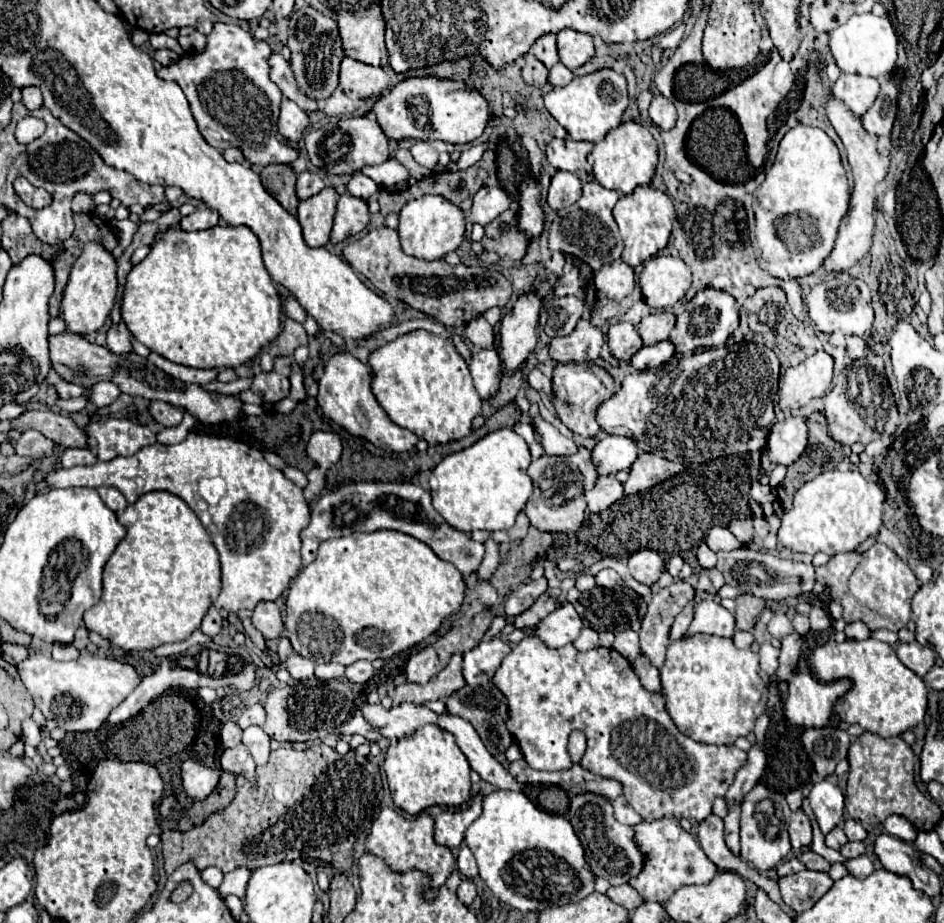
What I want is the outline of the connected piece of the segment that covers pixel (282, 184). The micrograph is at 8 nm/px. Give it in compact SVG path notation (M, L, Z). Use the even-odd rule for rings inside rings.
M267 165L261 171L261 181L265 185L265 189L289 211L289 213L297 213L297 195L295 195L295 181L297 175L293 171L291 165Z

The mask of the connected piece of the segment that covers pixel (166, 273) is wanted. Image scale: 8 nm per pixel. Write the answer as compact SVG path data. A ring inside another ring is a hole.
M215 225L205 231L169 229L153 245L149 255L127 275L121 315L137 341L161 357L197 369L239 367L251 361L261 347L281 333L281 295L269 277L257 235L245 227Z

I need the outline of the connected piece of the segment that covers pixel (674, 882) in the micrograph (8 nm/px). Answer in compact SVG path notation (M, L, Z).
M675 817L657 819L651 823L643 821L635 825L633 831L633 841L637 841L637 847L641 849L641 853L645 853L645 865L643 871L633 877L633 881L629 881L629 885L635 887L645 901L657 901L663 905L679 887L707 885L717 875L717 867L707 859L695 837L681 829Z

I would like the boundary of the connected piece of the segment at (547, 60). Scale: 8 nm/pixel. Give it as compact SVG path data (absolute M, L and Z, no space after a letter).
M549 33L549 35L539 37L539 39L533 43L531 53L533 53L533 55L535 55L547 69L551 69L551 67L559 61L557 45L555 45L555 35Z

